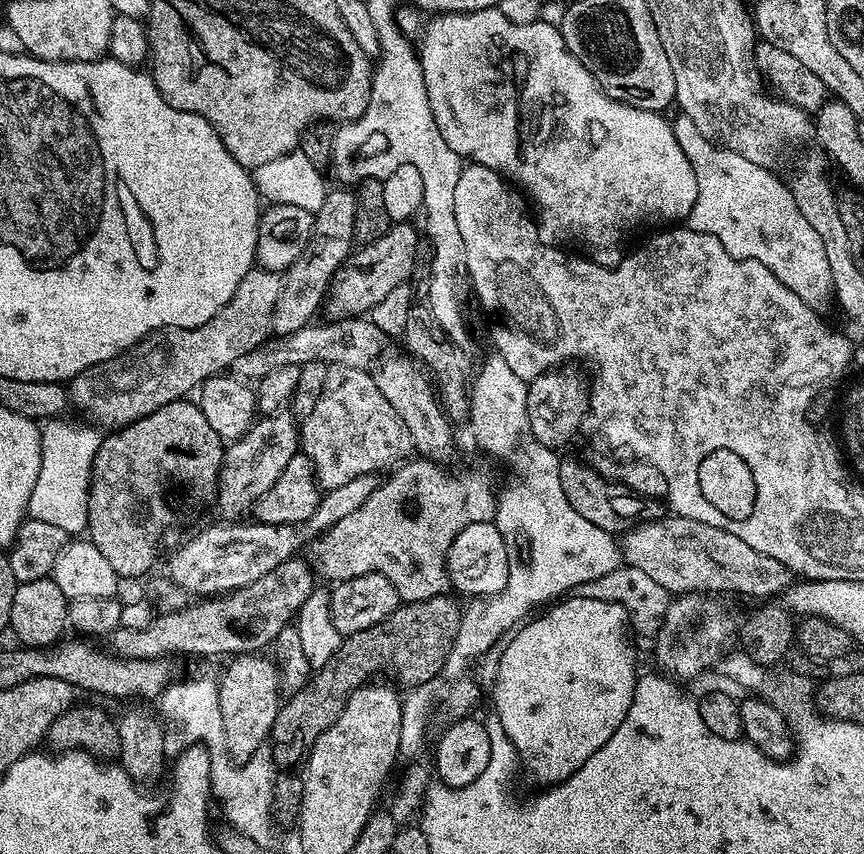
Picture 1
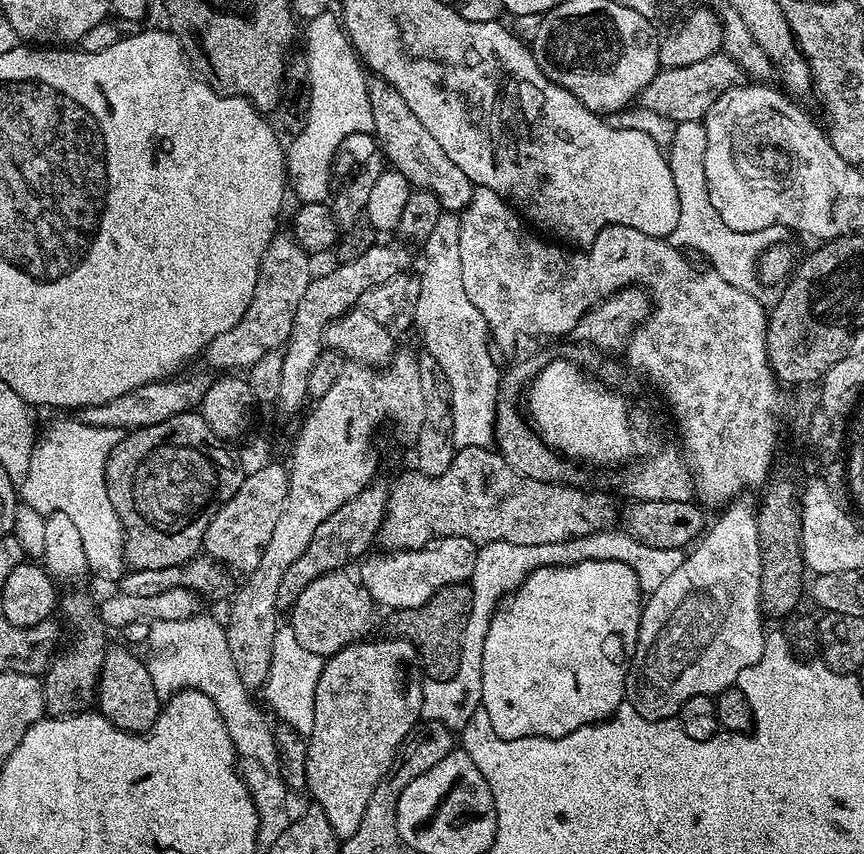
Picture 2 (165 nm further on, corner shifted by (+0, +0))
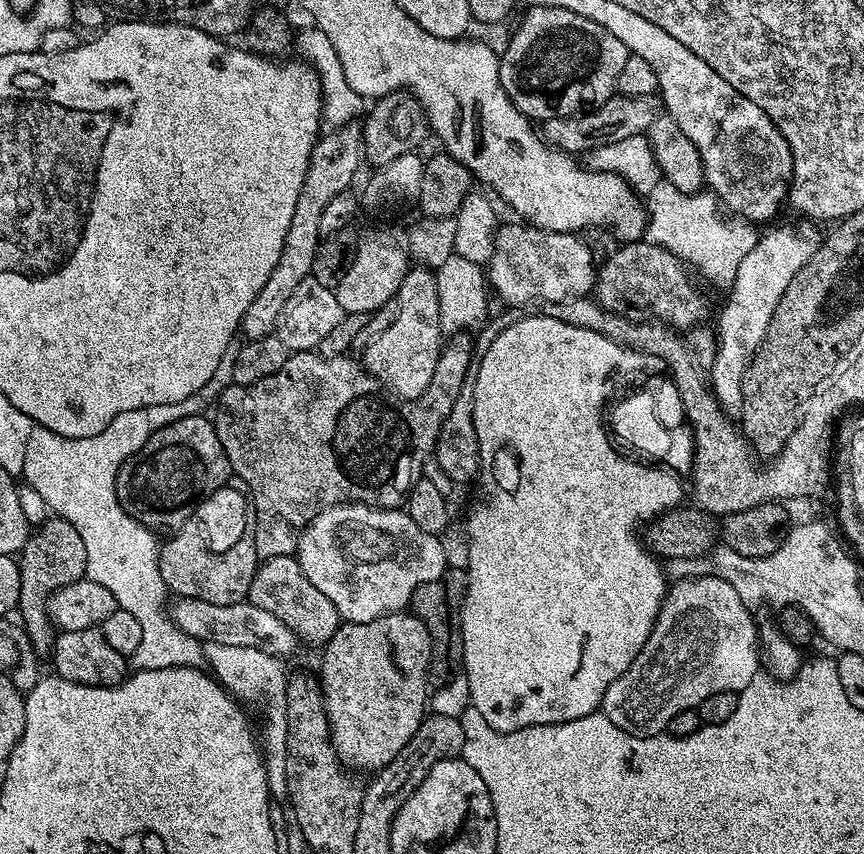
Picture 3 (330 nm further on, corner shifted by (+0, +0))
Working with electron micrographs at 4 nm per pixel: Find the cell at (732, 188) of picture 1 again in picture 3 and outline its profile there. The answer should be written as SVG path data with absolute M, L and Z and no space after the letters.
M667 182L658 183L651 193L646 196L646 211L648 226L644 230L643 239L649 244L657 244L679 260L691 261L692 244L700 248L700 261L695 271L724 286L730 286L735 280L738 264L746 254L750 253L753 245L744 232L731 232L722 221L716 217L718 201L715 196L701 190L695 194L684 192Z

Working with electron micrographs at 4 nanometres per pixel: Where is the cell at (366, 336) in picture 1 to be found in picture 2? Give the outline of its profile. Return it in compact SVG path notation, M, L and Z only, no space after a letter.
M205 373L192 374L186 378L182 378L183 376L165 378L158 383L148 383L146 386L136 387L119 398L112 398L110 402L79 409L76 418L84 425L118 429L121 432L158 425L169 417L195 411L201 405L206 392L214 381L211 373Z

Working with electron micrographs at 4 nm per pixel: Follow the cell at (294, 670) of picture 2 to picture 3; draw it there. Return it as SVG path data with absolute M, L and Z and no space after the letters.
M202 642L207 667L213 677L233 695L235 699L264 700L264 734L262 748L267 770L268 789L271 799L282 806L289 805L288 783L286 782L286 734L289 722L286 718L287 667L285 661L256 647L223 645L220 642Z

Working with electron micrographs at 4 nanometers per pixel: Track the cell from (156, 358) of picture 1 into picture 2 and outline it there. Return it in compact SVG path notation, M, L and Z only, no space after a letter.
M277 234L272 237L270 246L266 246L266 254L260 259L258 282L254 286L254 298L250 298L250 306L246 306L246 314L238 318L238 326L230 326L226 334L218 334L208 343L202 353L202 360L209 364L209 369L246 370L262 354L270 354L275 348L283 349L290 338L290 326L294 326L294 314L298 311L298 302L302 302L302 294L306 294L306 286L314 278L309 253L297 244L291 234Z

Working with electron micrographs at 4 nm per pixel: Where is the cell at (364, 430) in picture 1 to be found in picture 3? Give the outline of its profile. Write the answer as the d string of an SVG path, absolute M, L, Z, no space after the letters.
M423 266L409 267L402 278L402 286L396 291L396 300L397 316L386 330L372 336L373 340L362 355L362 363L389 393L401 400L417 400L426 386L430 386L430 378L434 378L434 366L438 366L442 347L435 271Z

